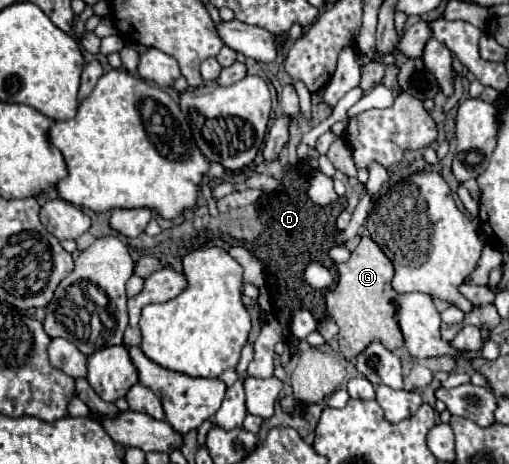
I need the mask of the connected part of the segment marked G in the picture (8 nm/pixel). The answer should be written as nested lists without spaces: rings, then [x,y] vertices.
[[[361,237],[359,245],[351,253],[347,263],[335,265],[339,273],[337,287],[327,293],[327,311],[339,325],[339,349],[345,359],[357,357],[369,343],[379,341],[389,351],[397,351],[403,347],[401,341],[401,329],[397,329],[397,319],[393,317],[393,303],[389,297],[393,297],[393,265],[385,257],[385,253],[379,249],[379,245],[369,237]]]

